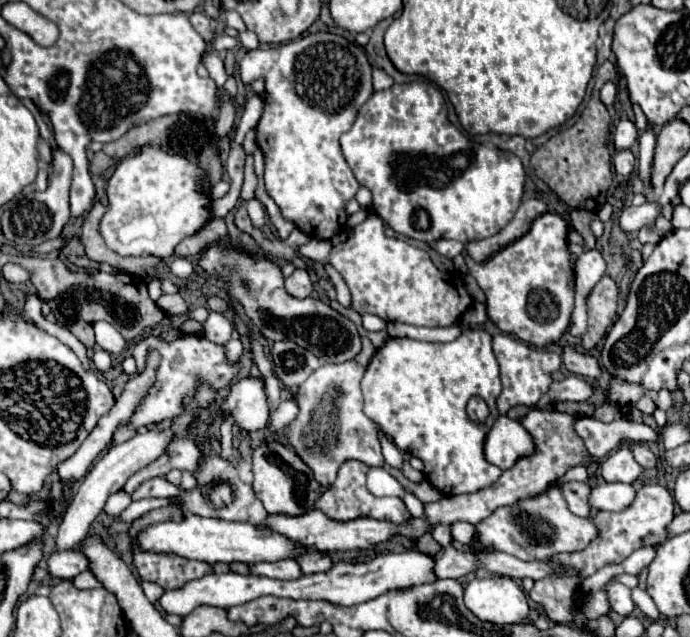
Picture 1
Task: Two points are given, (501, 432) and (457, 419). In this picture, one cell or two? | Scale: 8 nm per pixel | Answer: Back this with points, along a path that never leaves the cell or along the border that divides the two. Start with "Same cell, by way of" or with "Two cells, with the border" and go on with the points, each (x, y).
Two cells, with the border (500, 415), (484, 441), (484, 455), (487, 461), (494, 464), (494, 466), (498, 466), (501, 472)

